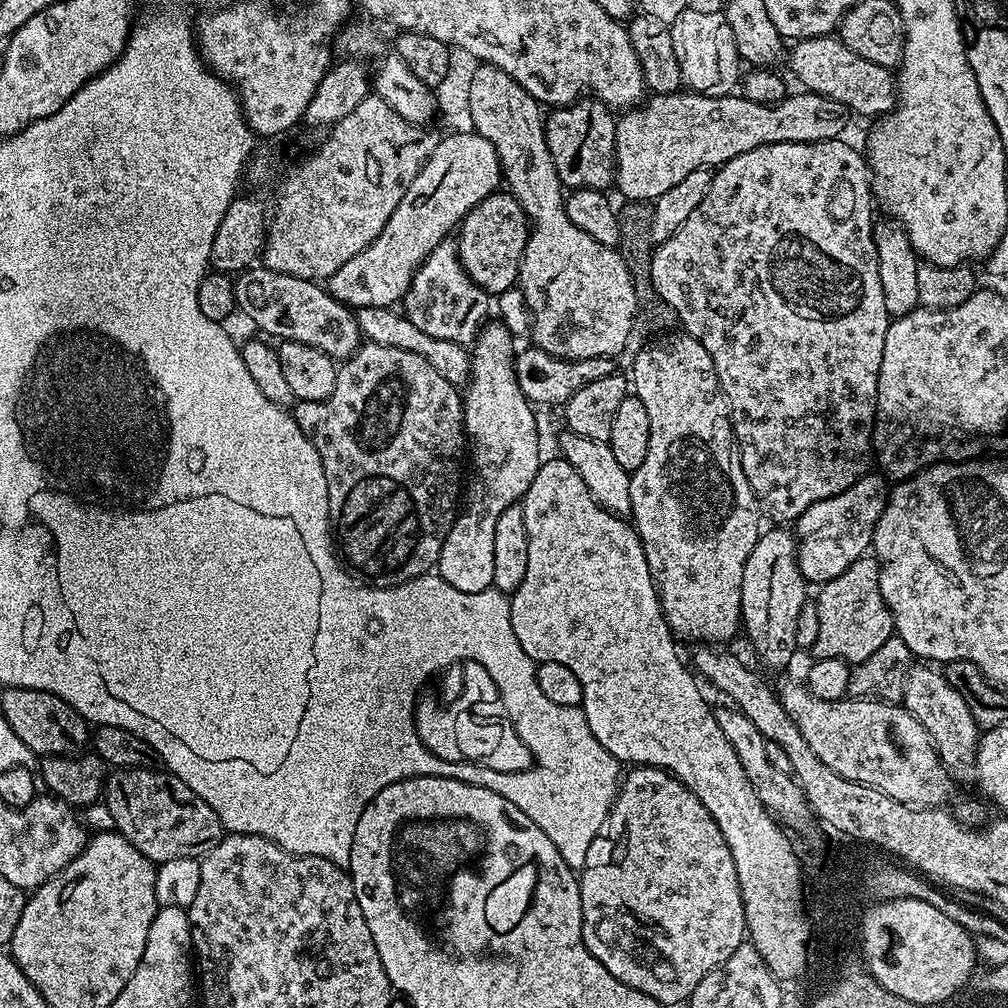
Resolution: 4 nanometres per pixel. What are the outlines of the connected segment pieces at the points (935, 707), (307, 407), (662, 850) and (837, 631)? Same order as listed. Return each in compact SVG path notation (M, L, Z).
M912 666L905 684L902 706L915 720L924 727L926 734L932 739L940 762L949 773L964 772L973 767L976 749L980 747L982 729L974 722L974 714L970 714L970 706L966 706L966 698L946 682L943 671L932 666Z
M369 342L361 343L360 347L356 349L355 354L349 356L347 360L343 361L336 369L336 385L331 394L325 400L296 400L291 405L290 411L292 417L298 422L298 426L302 430L302 434L306 434L308 441L314 446L314 450L318 450L318 458L322 462L322 470L326 474L326 490L328 491L328 520L332 524L332 534L334 537L335 547L338 549L338 556L341 561L357 577L365 576L365 581L371 582L377 588L397 588L400 584L410 582L419 576L427 576L436 568L438 558L442 554L442 542L446 542L446 534L450 534L450 526L456 520L456 514L462 504L462 480L460 484L460 459L465 459L466 456L466 433L464 431L464 402L461 393L458 391L457 385L451 384L446 379L426 362L425 358L419 357L418 354L411 353L409 350L398 350L393 346L380 346L371 344Z
M636 766L629 772L632 773L629 776L627 773L617 787L616 801L612 803L610 813L611 823L613 825L616 823L616 828L620 831L620 841L612 852L612 860L606 861L605 864L593 863L585 867L578 876L582 898L582 938L586 950L590 950L590 954L598 958L598 962L602 962L602 966L606 966L606 970L610 970L610 974L618 978L618 982L654 998L662 1006L683 1005L698 986L698 982L702 982L702 978L706 978L710 970L722 966L722 962L726 962L726 958L730 958L730 954L734 954L734 950L738 950L738 946L745 943L744 903L740 893L738 870L734 870L734 858L730 854L726 838L722 838L722 830L718 830L718 822L710 818L710 810L702 806L699 798L682 781L662 768Z
M865 554L838 578L819 585L820 597L814 600L818 610L818 638L810 650L815 659L838 659L855 666L894 635L892 615L878 586L879 577L880 563L875 555Z

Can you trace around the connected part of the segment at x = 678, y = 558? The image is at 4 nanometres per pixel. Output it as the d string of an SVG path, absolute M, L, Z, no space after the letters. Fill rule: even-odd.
M673 330L667 334L655 337L653 344L648 344L632 360L632 372L630 371L630 384L634 389L634 395L646 406L646 414L650 417L650 446L646 450L646 458L638 470L630 473L630 513L631 523L640 535L642 550L646 554L646 562L650 566L652 580L656 584L656 590L660 594L660 604L664 608L666 622L672 628L673 636L684 640L700 640L704 646L720 646L731 638L735 632L742 628L740 618L740 599L742 598L742 570L746 566L746 558L750 558L750 550L758 542L762 531L762 509L756 500L754 490L750 490L750 482L746 482L746 474L742 470L740 454L736 447L736 437L732 430L732 417L728 407L728 400L724 391L720 388L718 374L714 370L714 362L710 354L706 354L706 346L689 336L683 330Z

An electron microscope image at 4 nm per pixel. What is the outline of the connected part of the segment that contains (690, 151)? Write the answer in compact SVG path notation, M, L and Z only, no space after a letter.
M691 90L649 95L642 106L627 109L617 119L615 187L620 187L625 201L651 202L666 194L670 186L678 186L678 182L682 182L686 174L719 166L738 154L746 154L746 150L778 142L818 142L837 139L843 133L840 131L848 124L850 109L842 102L819 96L817 92L800 90L797 93L797 96L785 95L777 104L756 104L753 100L747 100L743 94L703 96Z

